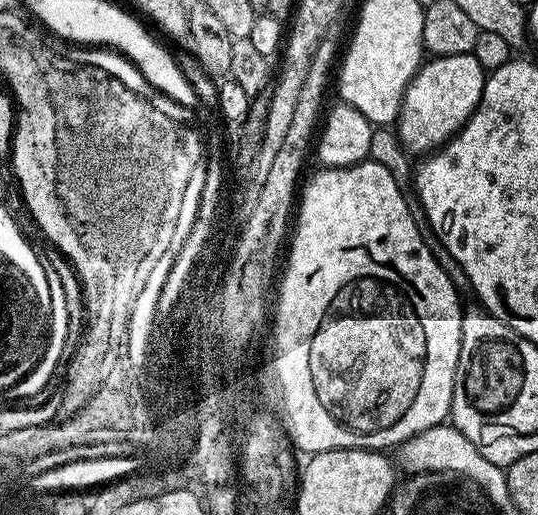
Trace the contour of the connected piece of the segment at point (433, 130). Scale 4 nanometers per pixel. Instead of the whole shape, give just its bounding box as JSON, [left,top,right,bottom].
[401,52,486,150]

